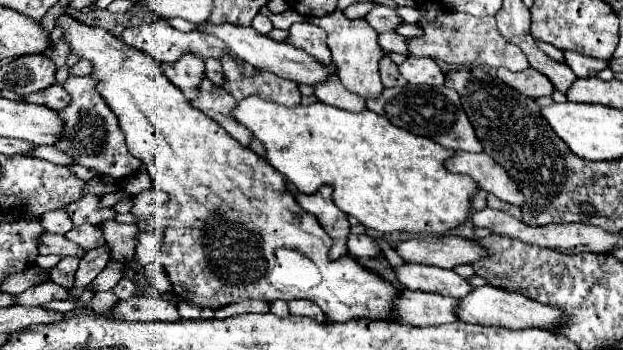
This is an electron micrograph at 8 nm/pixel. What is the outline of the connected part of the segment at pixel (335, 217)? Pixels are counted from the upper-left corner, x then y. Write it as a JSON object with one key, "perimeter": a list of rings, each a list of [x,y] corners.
{"perimeter":[[[288,184],[288,188],[292,190],[302,210],[314,214],[318,218],[318,224],[334,240],[330,248],[330,258],[338,260],[340,256],[346,256],[348,254],[346,238],[350,234],[350,224],[348,224],[348,216],[342,210],[338,210],[338,206],[332,202],[332,188],[322,186],[322,190],[318,190],[316,194],[302,194],[292,184]]]}

